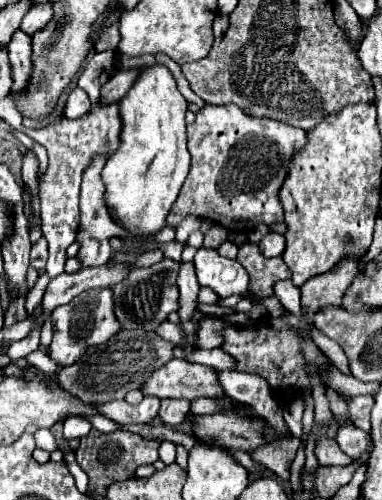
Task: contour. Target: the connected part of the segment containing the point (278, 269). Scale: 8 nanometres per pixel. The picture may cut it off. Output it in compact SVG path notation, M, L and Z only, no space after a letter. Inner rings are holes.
M247 242L247 244L243 244L243 246L239 248L237 262L249 272L249 278L251 278L251 280L249 280L249 296L257 296L257 300L263 300L265 296L273 296L273 284L279 282L279 280L291 278L291 272L289 272L289 268L283 264L283 258L281 258L281 256L279 256L279 258L265 258L265 256L261 254L259 246L257 246L257 244L251 244L251 242Z

